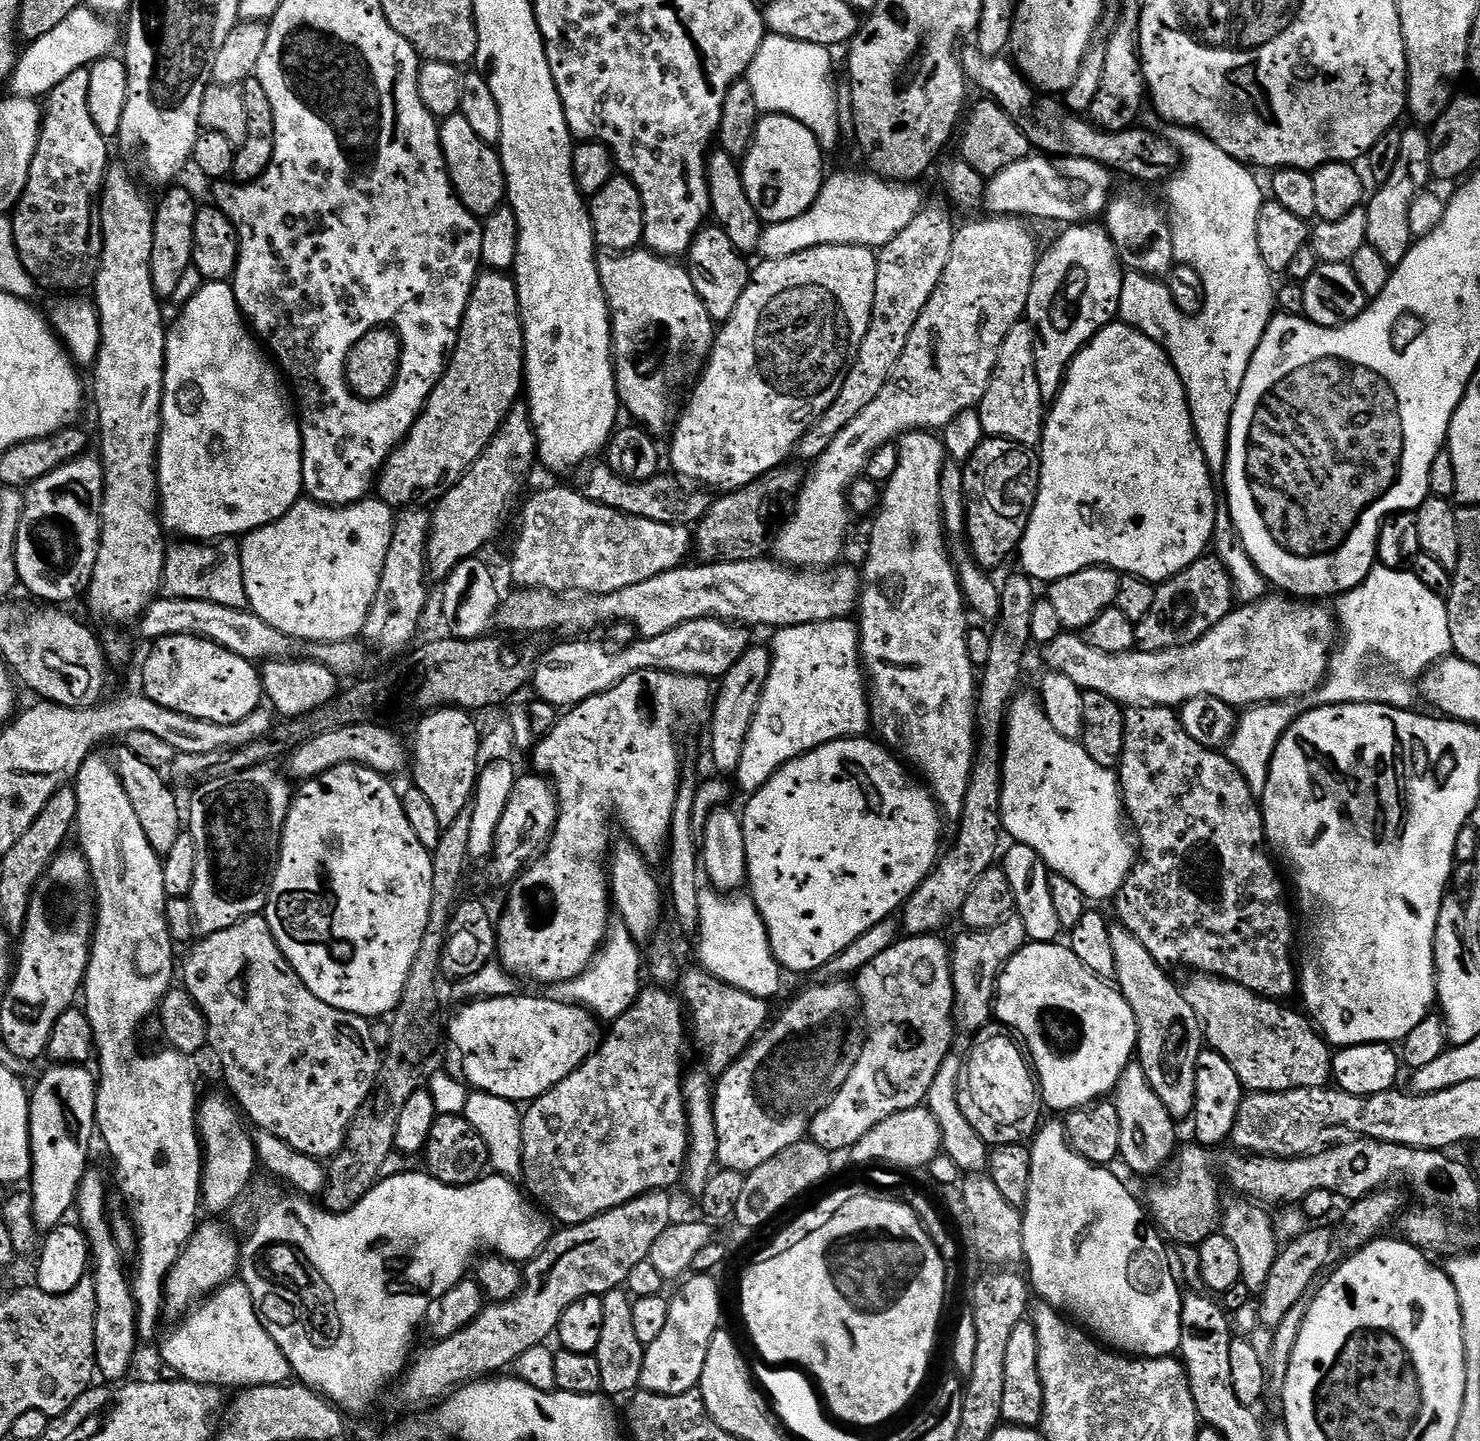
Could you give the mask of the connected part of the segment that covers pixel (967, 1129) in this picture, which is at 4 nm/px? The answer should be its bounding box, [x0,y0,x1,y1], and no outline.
[926,1042,990,1174]

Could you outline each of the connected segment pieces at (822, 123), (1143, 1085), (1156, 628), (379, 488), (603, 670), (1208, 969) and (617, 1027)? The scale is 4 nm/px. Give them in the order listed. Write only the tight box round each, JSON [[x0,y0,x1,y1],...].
[[746,35,842,150],[1114,1063,1178,1177],[1135,554,1234,652],[374,270,524,510],[530,616,749,710],[1114,706,1298,998],[521,986,688,1226]]

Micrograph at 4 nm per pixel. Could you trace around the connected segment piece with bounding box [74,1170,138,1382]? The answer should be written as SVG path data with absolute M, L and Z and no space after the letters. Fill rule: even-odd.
M95 1170L84 1173L82 1182L76 1191L74 1216L78 1226L88 1239L91 1272L90 1277L97 1295L96 1317L94 1318L94 1346L96 1358L94 1368L108 1382L120 1382L132 1368L132 1359L136 1356L138 1345L138 1313L136 1300L132 1296L132 1285L129 1273L124 1273L122 1249L112 1235L110 1215L108 1216L108 1184L104 1176ZM124 1376L124 1377L123 1377Z

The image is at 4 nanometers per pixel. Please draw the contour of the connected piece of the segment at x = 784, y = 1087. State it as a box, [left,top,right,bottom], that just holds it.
[712,978,866,1173]

